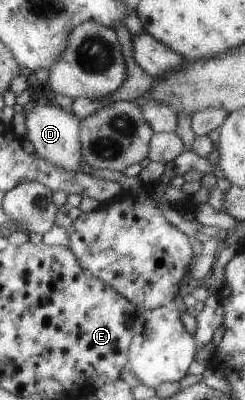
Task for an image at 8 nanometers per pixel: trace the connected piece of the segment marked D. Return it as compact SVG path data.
M35 105L25 113L25 135L24 144L32 152L42 157L51 165L63 168L70 172L79 171L81 158L81 146L79 143L79 118L68 114L60 106Z

